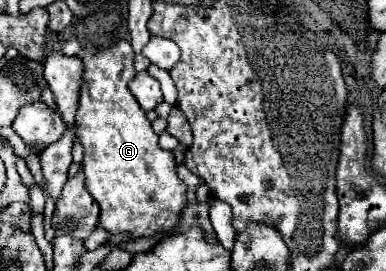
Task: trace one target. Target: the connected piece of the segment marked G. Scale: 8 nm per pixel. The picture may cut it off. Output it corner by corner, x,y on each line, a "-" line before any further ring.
118,39
108,47
84,45
78,57
84,63
84,83
80,89
80,107
76,113
76,137
84,147
82,169
86,173
86,189
100,205
98,223
112,235
130,233
132,239
154,237
158,233
172,233
180,223
180,213
186,207
186,185
176,175
176,161
172,151
158,145
158,135
152,131
146,113
138,107
128,83
134,79
134,51
128,41

